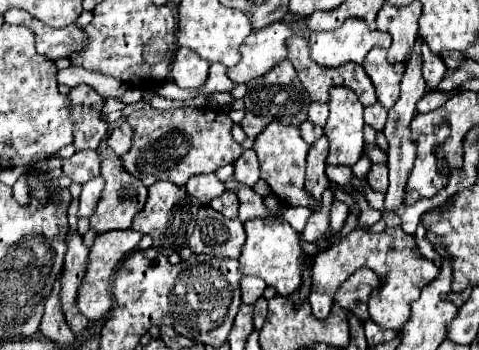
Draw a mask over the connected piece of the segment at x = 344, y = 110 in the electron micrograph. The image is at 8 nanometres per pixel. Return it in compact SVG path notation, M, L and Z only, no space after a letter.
M331 87L329 119L323 133L329 139L327 165L353 167L363 157L363 105L347 87Z

